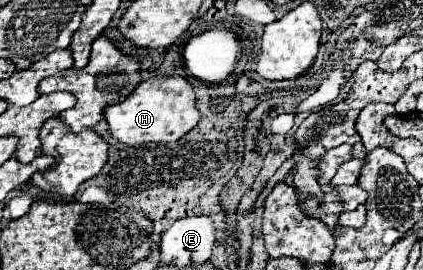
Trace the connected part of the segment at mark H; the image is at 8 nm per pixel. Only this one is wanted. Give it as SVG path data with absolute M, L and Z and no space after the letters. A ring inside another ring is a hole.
M155 76L137 86L129 98L119 104L105 108L105 118L109 122L115 140L139 146L147 142L175 142L197 126L201 112L195 106L193 86L183 76Z

